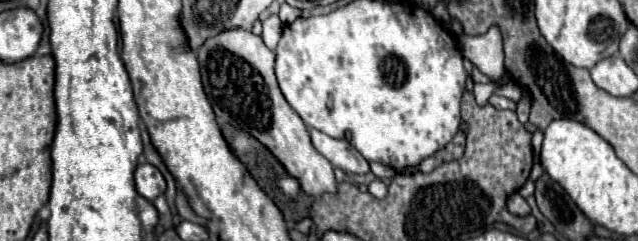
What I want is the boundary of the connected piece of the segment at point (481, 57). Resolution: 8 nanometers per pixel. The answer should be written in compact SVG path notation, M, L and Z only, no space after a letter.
M491 26L481 36L461 36L459 48L465 58L469 58L483 74L493 80L501 78L505 72L503 66L503 36L499 26Z

